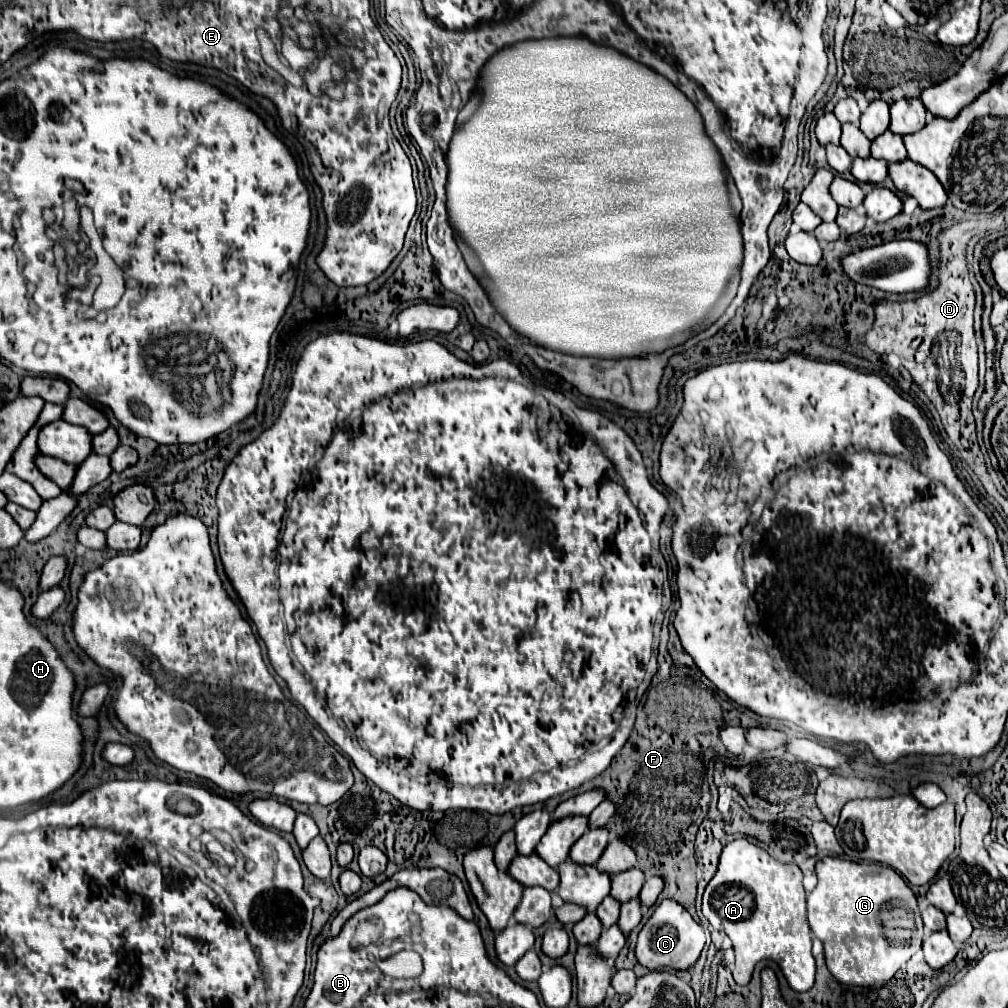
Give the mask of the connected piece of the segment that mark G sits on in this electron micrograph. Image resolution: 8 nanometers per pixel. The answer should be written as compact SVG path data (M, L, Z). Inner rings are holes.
M824 857L816 863L818 885L808 893L808 923L824 945L828 971L846 985L868 987L890 981L920 949L924 925L916 895L890 867Z

